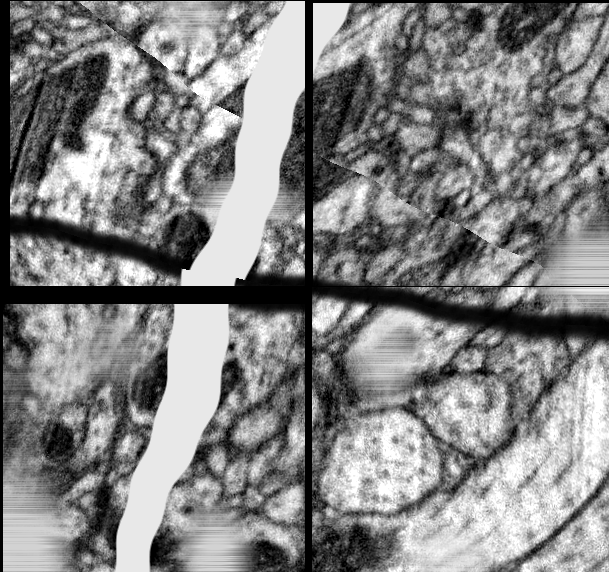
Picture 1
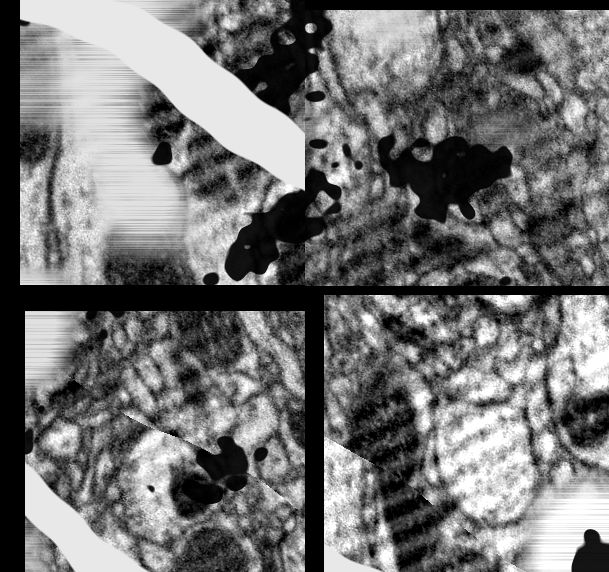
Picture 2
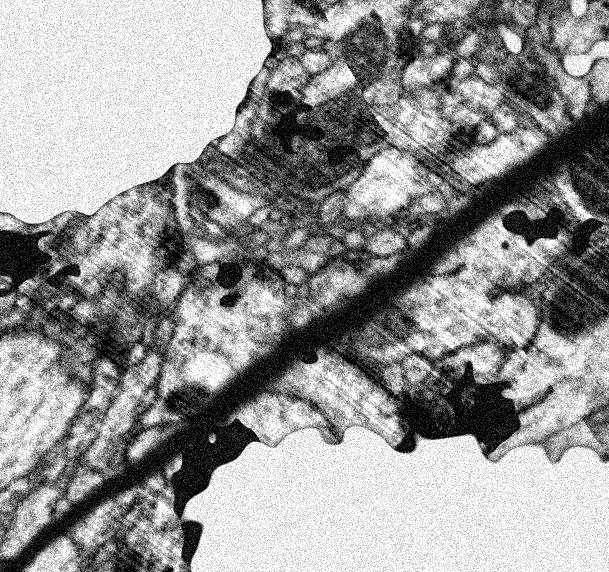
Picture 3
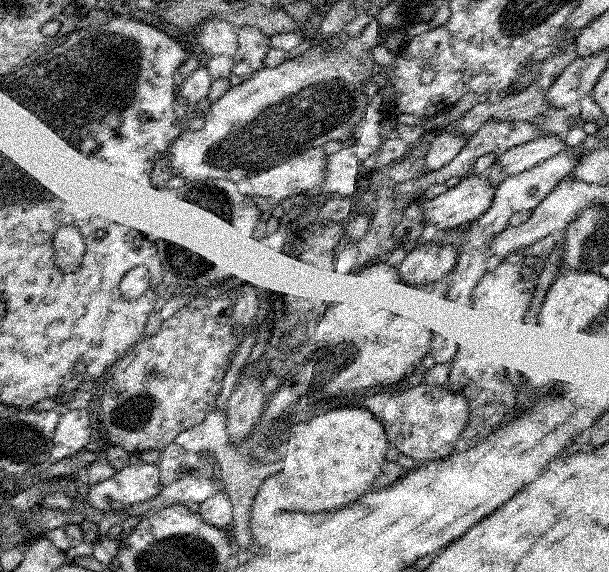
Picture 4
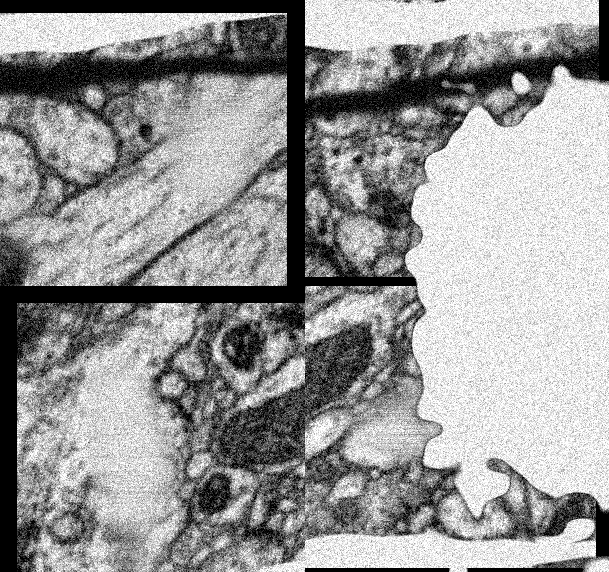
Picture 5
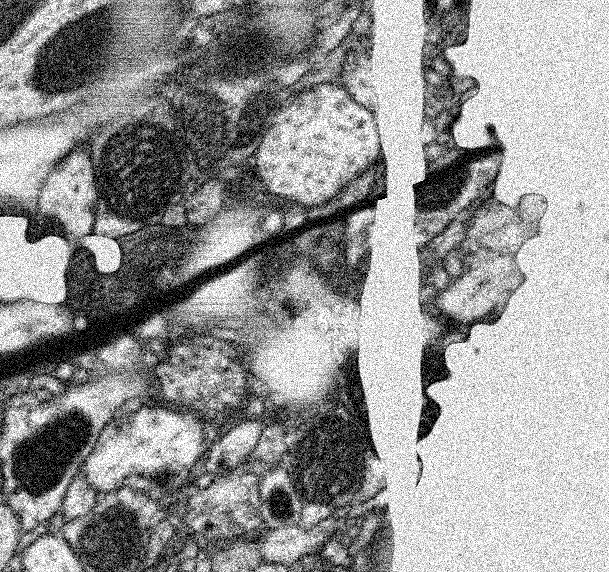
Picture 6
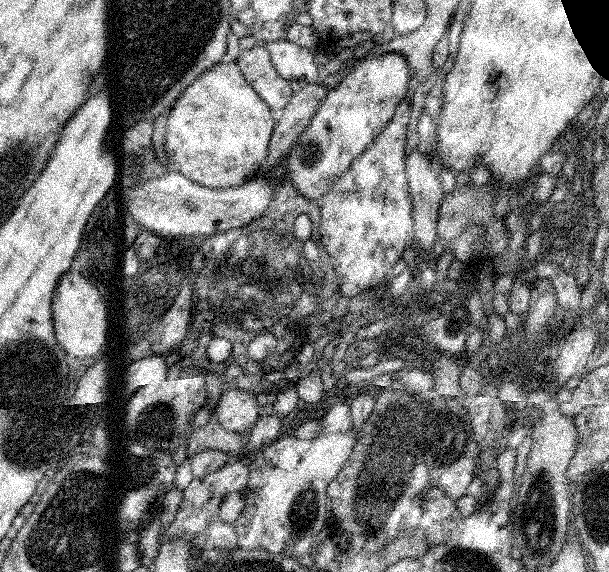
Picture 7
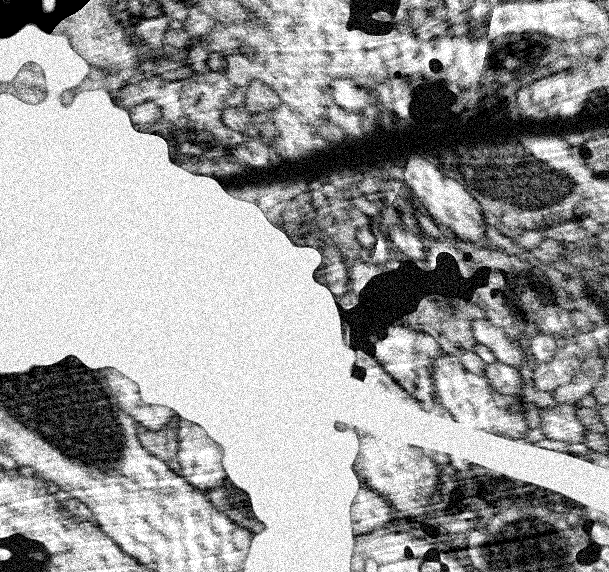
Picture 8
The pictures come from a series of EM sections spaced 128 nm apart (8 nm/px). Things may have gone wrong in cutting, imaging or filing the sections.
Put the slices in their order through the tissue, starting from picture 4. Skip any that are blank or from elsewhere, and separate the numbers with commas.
4, 1, 5, 8, 3, 7, 2, 6

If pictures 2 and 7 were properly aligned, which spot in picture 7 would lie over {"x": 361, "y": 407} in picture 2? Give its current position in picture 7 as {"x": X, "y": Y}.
{"x": 134, "y": 15}

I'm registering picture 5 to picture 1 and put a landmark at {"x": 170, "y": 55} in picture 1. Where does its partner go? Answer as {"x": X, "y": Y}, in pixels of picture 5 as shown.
{"x": 242, "y": 349}

